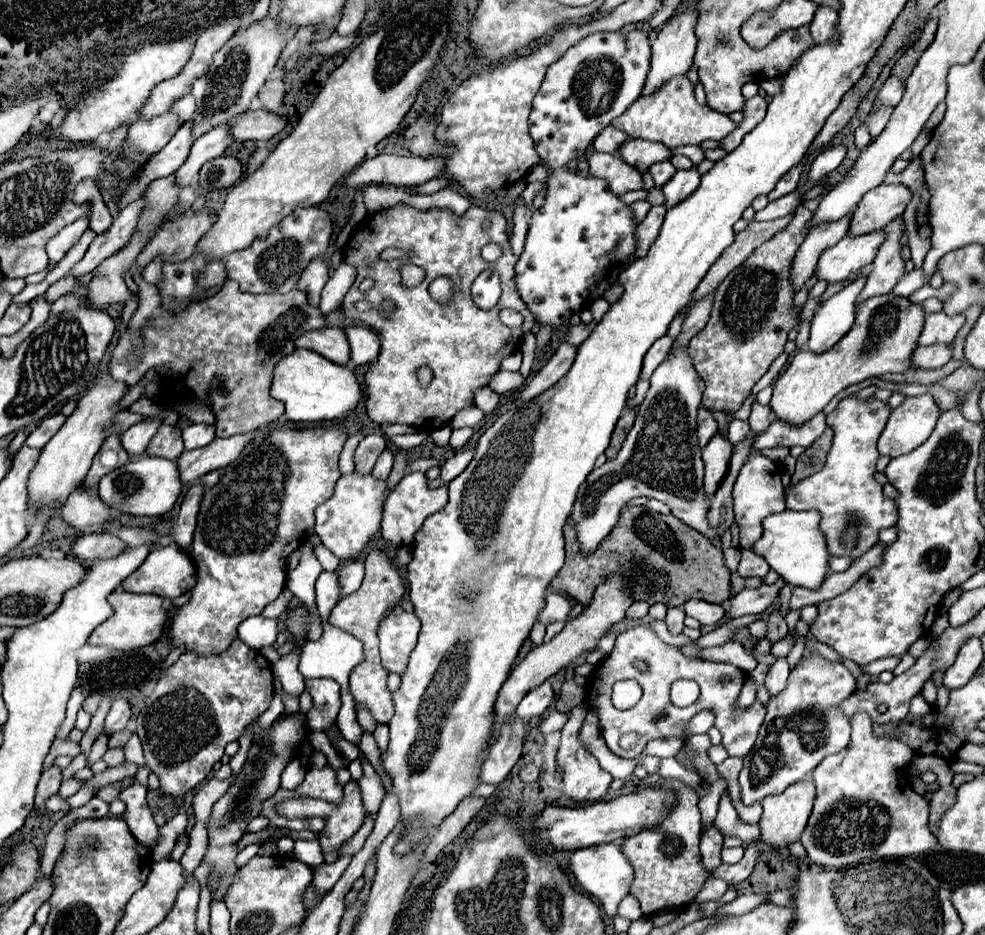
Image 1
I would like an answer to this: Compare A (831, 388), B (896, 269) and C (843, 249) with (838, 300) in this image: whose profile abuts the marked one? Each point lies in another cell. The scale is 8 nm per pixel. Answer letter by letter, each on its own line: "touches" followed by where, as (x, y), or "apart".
A: touches (840, 338)
B: touches (863, 287)
C: touches (858, 272)

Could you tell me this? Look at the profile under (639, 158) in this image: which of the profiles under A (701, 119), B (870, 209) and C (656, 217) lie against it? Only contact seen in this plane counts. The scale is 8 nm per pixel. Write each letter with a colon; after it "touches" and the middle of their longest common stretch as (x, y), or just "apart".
A: touches (651, 141)
B: apart
C: apart

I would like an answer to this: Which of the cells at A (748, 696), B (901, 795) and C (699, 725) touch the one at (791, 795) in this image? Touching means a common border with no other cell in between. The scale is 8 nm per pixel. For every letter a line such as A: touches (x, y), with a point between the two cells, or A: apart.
A: apart
B: touches (812, 806)
C: apart

